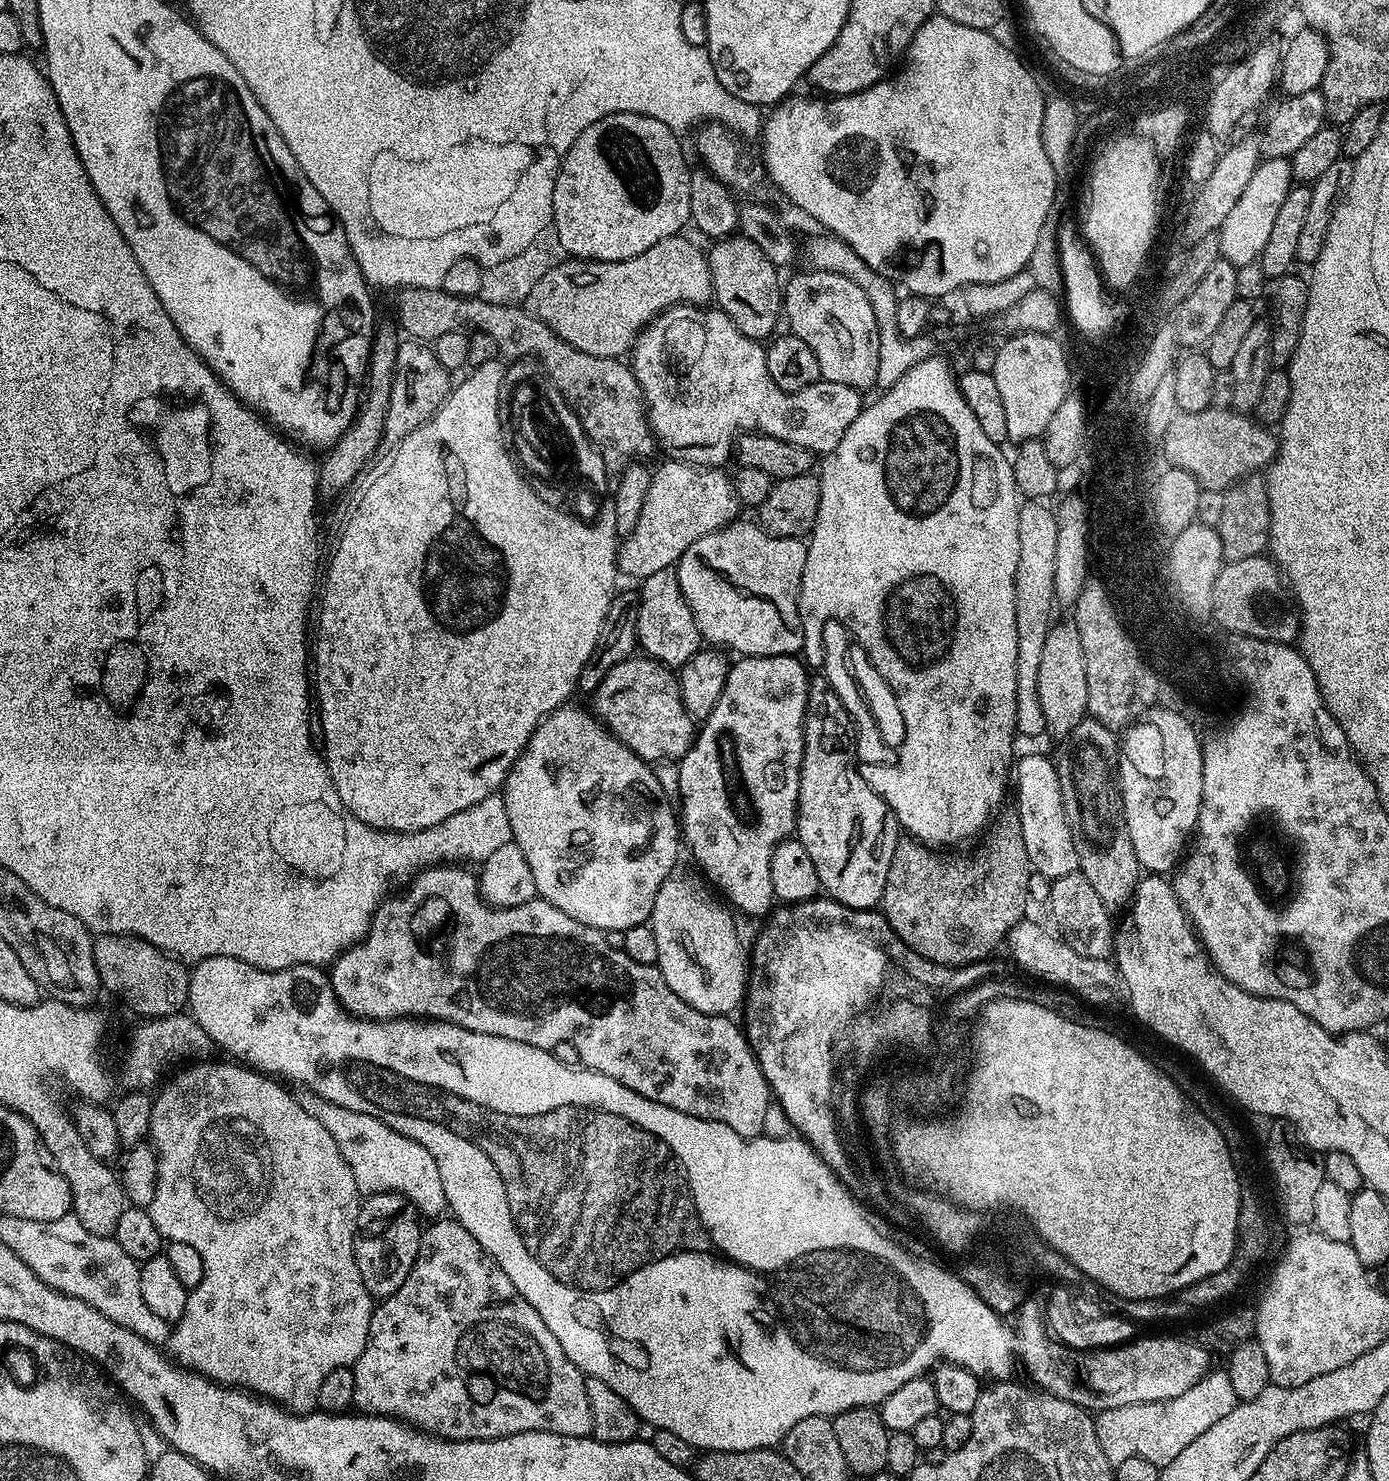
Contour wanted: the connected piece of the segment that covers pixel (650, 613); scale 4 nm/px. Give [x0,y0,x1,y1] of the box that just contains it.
[638,568,702,670]

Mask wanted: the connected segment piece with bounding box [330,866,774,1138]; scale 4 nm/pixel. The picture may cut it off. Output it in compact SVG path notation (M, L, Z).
M460 866L427 868L413 879L410 887L403 893L403 895L405 894L404 900L389 898L377 908L376 913L372 915L372 925L368 927L368 935L360 943L353 944L347 952L341 952L331 965L331 968L333 967L332 972L330 971L332 988L340 999L341 1008L346 1009L351 1015L379 1021L404 1017L446 1020L450 1024L457 1024L482 1034L494 1034L518 1042L526 1042L535 1048L551 1050L554 1046L558 1046L558 1042L570 1042L574 1046L574 1050L578 1050L583 1067L593 1072L606 1074L610 1078L622 1082L622 1086L626 1086L662 1106L670 1106L687 1116L722 1122L726 1126L730 1126L730 1130L734 1130L734 1134L745 1138L756 1138L763 1133L760 1131L763 1130L764 1123L768 1120L768 1103L771 1105L774 1097L741 1025L739 1028L732 1021L734 1019L727 1015L712 1015L703 1013L702 1010L692 1009L686 1001L677 996L674 990L670 990L666 979L656 966L642 966L630 959L623 951L619 952L618 962L616 962L620 966L620 980L618 982L592 982L592 978L596 980L596 962L611 949L601 929L578 922L574 918L570 918L570 914L562 914L562 910L550 906L550 902L539 898L517 908L491 907L485 903L478 891L477 877L473 873L471 876L470 873L463 872L462 869L463 867Z

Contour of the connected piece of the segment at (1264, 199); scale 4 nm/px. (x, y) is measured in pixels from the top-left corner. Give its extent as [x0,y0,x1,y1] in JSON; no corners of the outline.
[1218,159,1293,269]

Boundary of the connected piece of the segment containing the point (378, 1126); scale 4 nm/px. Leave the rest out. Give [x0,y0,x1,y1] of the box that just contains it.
[299,1093,447,1218]

